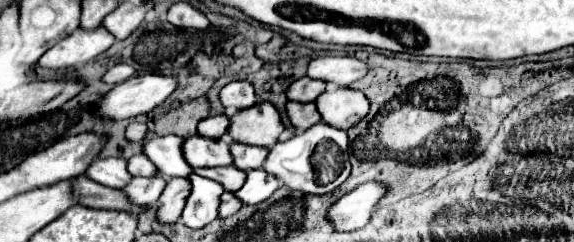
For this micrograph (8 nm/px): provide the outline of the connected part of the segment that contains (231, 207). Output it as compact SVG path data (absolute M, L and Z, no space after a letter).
M223 193L223 195L221 195L219 217L229 217L229 215L235 215L241 207L243 207L243 203L241 203L241 201L239 201L233 193Z

